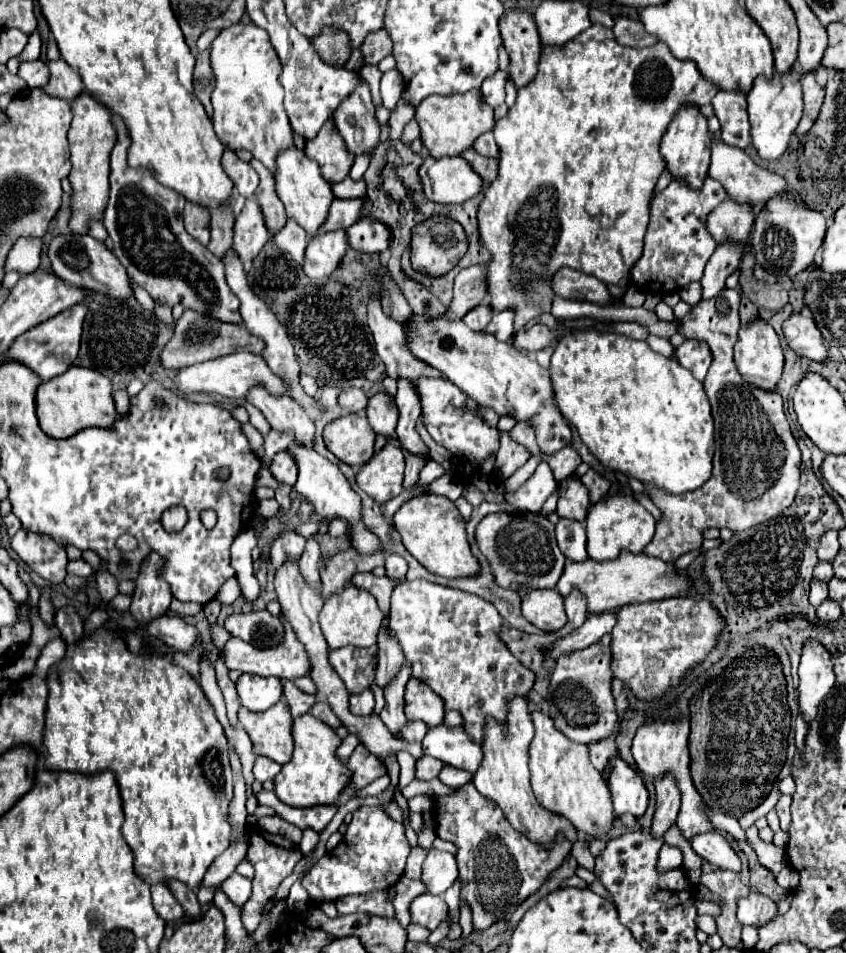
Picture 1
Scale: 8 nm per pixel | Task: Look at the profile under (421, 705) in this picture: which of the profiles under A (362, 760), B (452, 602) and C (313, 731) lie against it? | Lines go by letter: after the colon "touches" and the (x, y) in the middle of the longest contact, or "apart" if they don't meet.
A: apart
B: touches (431, 689)
C: apart

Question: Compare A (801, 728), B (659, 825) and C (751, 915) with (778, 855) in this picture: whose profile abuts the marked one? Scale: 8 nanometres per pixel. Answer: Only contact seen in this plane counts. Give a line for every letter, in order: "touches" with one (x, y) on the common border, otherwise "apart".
A: apart
B: apart
C: apart

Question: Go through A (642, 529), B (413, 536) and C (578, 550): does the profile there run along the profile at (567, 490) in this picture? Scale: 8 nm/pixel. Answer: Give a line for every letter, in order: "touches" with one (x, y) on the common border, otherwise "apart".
A: touches (587, 513)
B: apart
C: touches (572, 519)

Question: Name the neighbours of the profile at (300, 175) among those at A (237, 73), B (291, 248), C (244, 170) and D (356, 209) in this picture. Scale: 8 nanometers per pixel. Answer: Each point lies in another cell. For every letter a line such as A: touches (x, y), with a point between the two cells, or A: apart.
A: touches (278, 156)
B: touches (300, 227)
C: apart
D: touches (328, 215)

